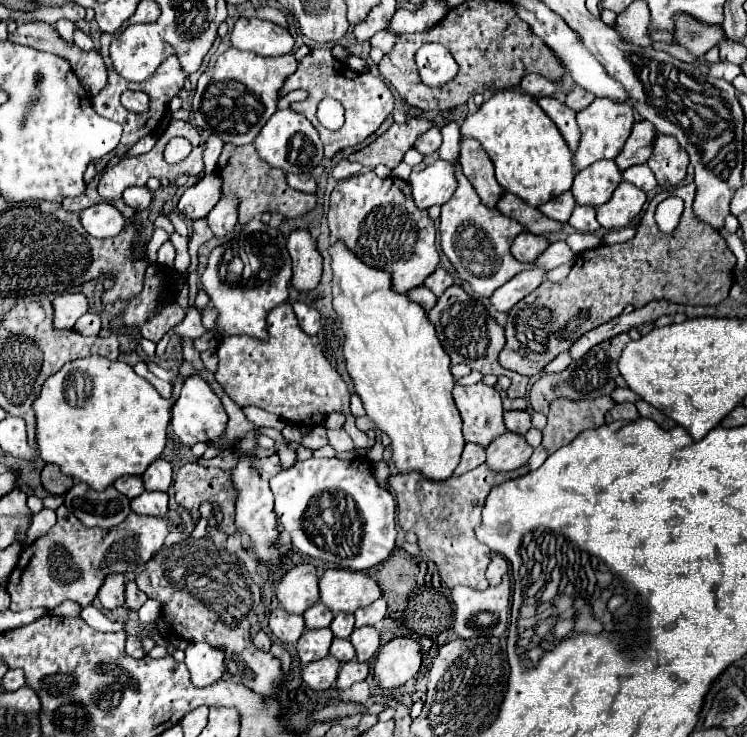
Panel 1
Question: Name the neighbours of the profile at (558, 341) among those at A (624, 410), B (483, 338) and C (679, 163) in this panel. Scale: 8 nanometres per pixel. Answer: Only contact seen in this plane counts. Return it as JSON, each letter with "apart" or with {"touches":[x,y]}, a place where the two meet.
{"A":"apart","B":{"touches":[502,366]},"C":{"touches":[669,188]}}

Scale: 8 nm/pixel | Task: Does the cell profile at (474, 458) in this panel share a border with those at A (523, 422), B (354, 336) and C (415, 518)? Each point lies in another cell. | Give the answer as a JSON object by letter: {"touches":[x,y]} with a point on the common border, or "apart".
{"A":"apart","B":{"touches":[459,460]},"C":{"touches":[469,470]}}

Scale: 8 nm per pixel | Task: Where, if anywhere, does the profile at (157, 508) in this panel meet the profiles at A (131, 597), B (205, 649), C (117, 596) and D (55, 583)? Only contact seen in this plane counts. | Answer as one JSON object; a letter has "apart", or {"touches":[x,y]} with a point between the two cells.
{"A":"apart","B":"apart","C":"apart","D":{"touches":[148,515]}}

